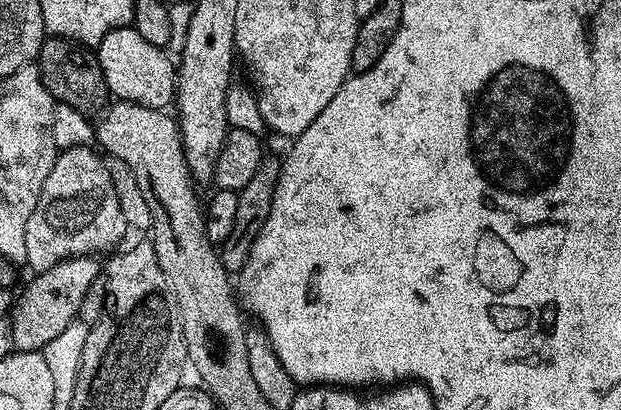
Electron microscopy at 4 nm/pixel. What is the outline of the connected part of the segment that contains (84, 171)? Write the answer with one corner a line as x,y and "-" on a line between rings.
92,146
66,148
57,155
34,206
34,214
30,214
30,222
26,222
24,264
38,273
50,270
59,260
111,253
128,231
105,157

